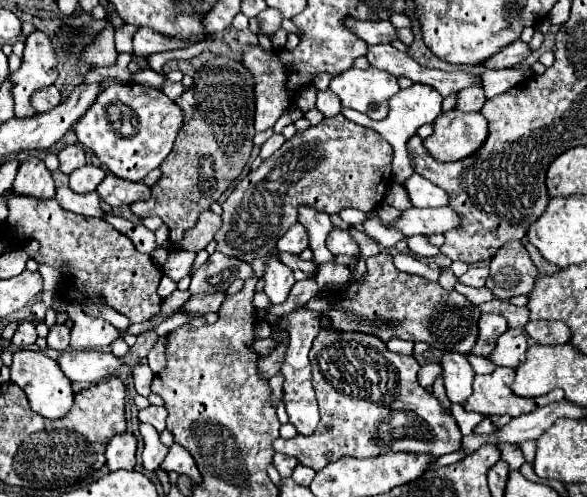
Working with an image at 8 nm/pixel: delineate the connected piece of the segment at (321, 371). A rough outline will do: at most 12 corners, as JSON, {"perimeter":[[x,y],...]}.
{"perimeter":[[321,330],[321,422],[275,452],[315,472],[343,456],[443,456],[451,412],[413,356]]}

